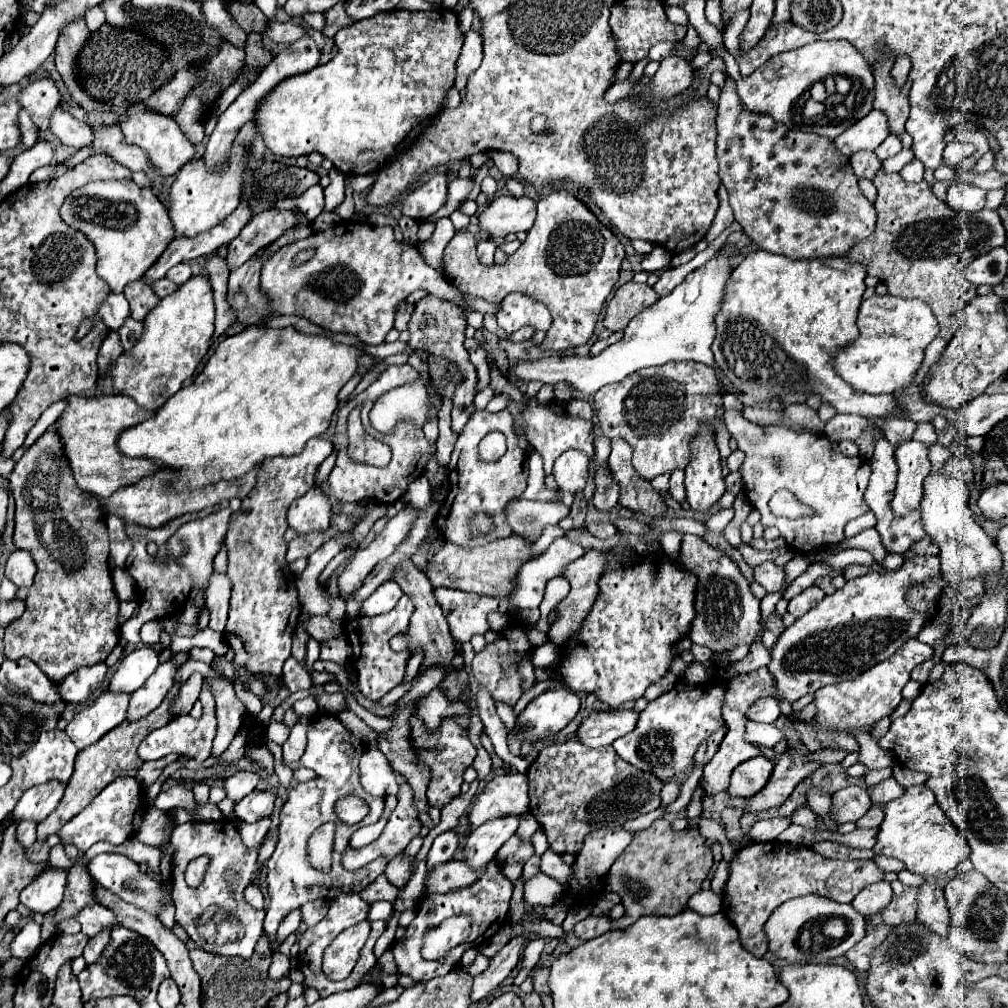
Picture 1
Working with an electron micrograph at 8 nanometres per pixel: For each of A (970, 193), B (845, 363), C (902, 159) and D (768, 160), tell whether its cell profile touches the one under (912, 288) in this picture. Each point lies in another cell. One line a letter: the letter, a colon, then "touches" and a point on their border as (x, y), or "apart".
A: touches (961, 210)
B: touches (929, 342)
C: touches (889, 172)
D: touches (870, 235)

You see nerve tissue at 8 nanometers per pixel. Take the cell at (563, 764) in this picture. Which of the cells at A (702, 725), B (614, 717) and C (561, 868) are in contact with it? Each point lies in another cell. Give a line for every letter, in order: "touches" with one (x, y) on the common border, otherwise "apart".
A: touches (635, 766)
B: touches (588, 745)
C: touches (554, 851)

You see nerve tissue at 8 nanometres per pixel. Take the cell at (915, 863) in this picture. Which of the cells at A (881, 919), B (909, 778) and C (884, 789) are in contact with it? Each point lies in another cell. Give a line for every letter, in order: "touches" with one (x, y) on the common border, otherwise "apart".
A: touches (916, 904)
B: touches (914, 785)
C: touches (894, 799)

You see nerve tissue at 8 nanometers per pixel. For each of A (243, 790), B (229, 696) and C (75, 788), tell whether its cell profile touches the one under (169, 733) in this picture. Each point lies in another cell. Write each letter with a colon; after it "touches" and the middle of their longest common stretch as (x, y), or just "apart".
A: apart
B: touches (214, 714)
C: touches (147, 735)

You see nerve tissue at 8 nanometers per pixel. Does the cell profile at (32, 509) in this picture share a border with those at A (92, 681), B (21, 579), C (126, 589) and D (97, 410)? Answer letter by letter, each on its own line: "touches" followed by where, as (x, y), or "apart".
A: touches (79, 668)
B: touches (33, 561)
C: touches (113, 585)
D: touches (69, 465)

